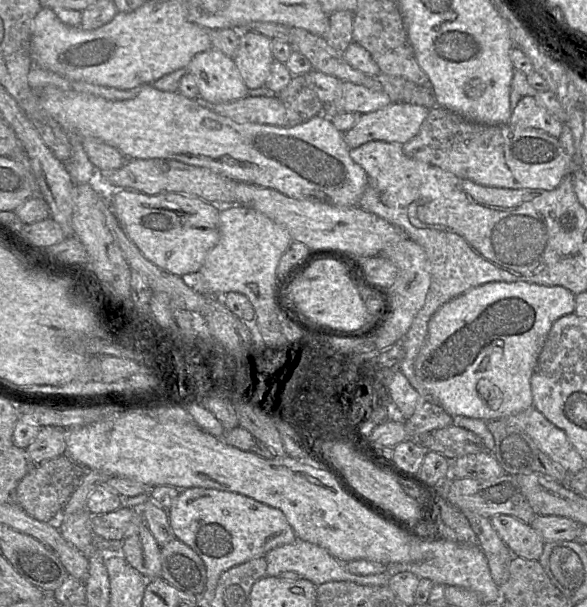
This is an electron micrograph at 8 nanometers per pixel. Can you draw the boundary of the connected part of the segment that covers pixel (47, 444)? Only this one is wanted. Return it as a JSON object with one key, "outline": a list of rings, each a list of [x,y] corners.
{"outline":[[[46,426],[42,427],[25,449],[32,464],[37,465],[55,457],[63,456],[66,449],[65,428]]]}

